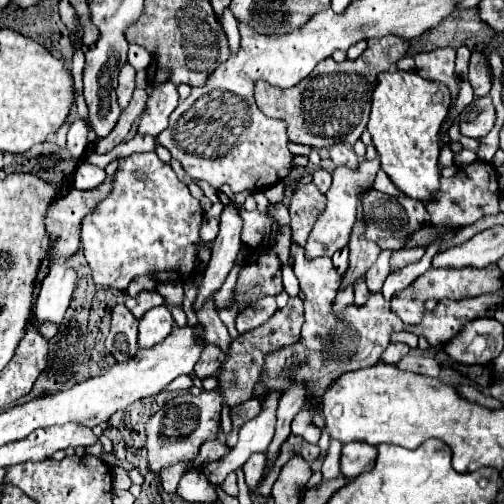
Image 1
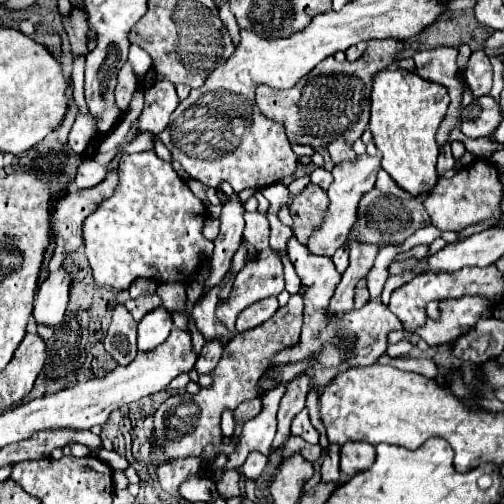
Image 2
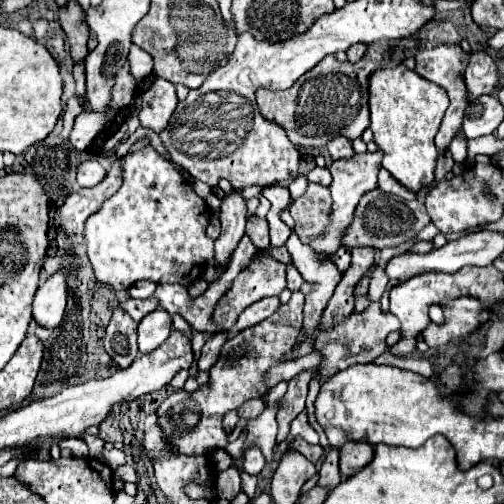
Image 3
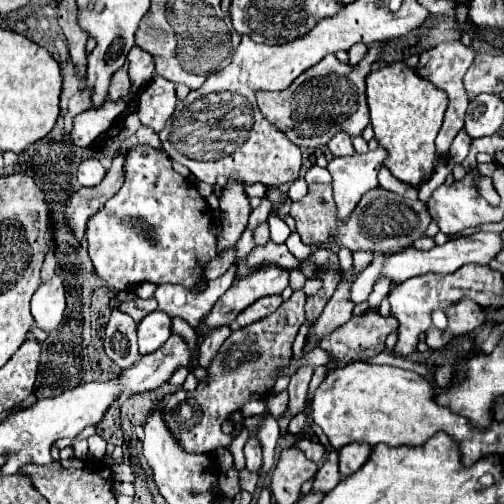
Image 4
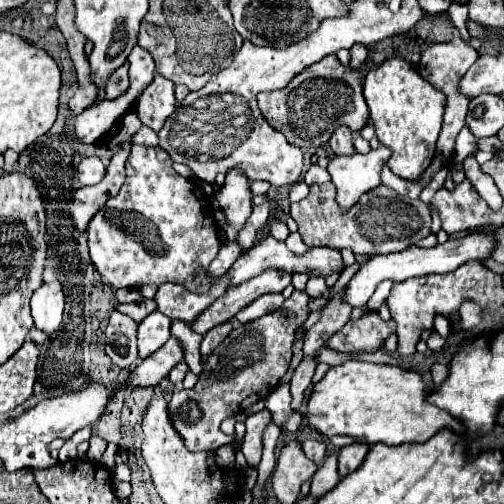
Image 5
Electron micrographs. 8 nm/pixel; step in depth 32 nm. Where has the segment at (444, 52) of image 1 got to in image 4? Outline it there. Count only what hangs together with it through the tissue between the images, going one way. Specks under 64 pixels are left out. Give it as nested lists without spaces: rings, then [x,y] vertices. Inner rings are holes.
[[[454,40],[454,42],[444,42],[444,44],[438,44],[438,46],[430,48],[430,50],[424,50],[424,52],[418,56],[416,72],[418,72],[422,78],[430,80],[434,86],[442,88],[442,90],[448,94],[448,98],[450,98],[448,110],[446,110],[446,114],[444,114],[442,128],[440,128],[440,132],[438,132],[438,144],[436,144],[438,154],[448,154],[450,144],[452,144],[456,132],[458,132],[460,128],[464,128],[464,112],[466,112],[470,100],[468,100],[468,94],[464,92],[463,78],[464,74],[466,74],[466,70],[468,70],[468,66],[470,66],[472,60],[474,60],[474,54],[476,54],[476,52],[474,52],[472,46],[464,46],[460,40]]]

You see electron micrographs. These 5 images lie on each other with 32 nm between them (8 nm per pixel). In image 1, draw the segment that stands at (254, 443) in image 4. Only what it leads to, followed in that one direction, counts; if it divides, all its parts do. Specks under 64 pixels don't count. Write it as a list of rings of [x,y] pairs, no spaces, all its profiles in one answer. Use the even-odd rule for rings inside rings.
[[[252,454],[242,468],[244,468],[244,478],[246,478],[248,490],[256,488],[264,476],[264,454]]]

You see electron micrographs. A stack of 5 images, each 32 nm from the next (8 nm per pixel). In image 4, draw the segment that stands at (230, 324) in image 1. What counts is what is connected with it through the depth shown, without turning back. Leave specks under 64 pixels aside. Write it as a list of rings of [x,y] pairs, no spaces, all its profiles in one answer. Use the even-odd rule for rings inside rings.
[[[268,264],[268,268],[260,272],[252,272],[252,276],[244,276],[244,280],[236,280],[234,288],[230,288],[212,308],[212,312],[206,318],[208,328],[218,326],[230,326],[236,316],[248,308],[252,302],[264,296],[282,294],[282,290],[288,286],[288,274],[284,268],[276,268]]]

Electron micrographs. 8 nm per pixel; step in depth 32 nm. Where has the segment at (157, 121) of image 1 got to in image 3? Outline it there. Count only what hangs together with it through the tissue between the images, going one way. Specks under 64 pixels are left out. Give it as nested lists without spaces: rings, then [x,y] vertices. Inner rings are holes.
[[[156,78],[148,90],[142,92],[142,110],[140,110],[140,126],[150,128],[154,132],[162,132],[168,126],[172,112],[176,110],[178,98],[172,82],[164,78]]]

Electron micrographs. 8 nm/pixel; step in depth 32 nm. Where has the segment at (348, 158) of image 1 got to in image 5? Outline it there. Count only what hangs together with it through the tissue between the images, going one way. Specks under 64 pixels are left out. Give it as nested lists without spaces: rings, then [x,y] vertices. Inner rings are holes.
[[[338,126],[336,132],[332,134],[330,142],[328,142],[330,150],[336,154],[336,156],[342,156],[342,154],[352,154],[354,152],[354,146],[352,146],[352,134],[346,126]]]

